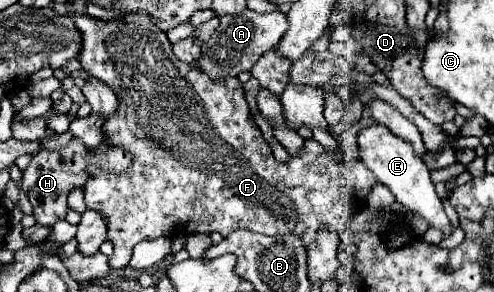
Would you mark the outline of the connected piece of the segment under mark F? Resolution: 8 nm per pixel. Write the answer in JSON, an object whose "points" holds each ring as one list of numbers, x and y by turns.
{"points":[[75,16,73,22,83,32,83,50,81,50,81,56,79,56,83,70,89,72,91,78,97,78,97,80,105,82,117,94,119,102,123,104,123,108,119,106,117,114,103,124,103,134,107,134,107,136,101,142,101,146,93,148,93,150,105,150,105,146,121,146,121,148,129,150,129,154,133,154,133,166,129,166,129,170,125,170,125,174,109,174,105,170,93,170,93,174,89,174,89,178,85,182,85,188,83,188,87,208,93,208,93,210,105,214,107,228,109,228,109,240,113,242,113,248,115,248,113,256,109,258,111,268,125,268,131,260,131,248,141,240,157,238,157,236,179,238,179,236,189,236,189,234,195,234,195,232,201,232,201,234,219,232,221,236,227,236,237,228,245,228,245,230,261,232,261,234,273,236,273,238,279,238,279,236,285,236,285,234,297,234,297,236,303,238,303,246,309,248,317,240,317,234,321,230,333,230,337,234,349,230,349,220,361,208,361,206,351,206,351,204,353,204,353,200,357,200,359,204,365,204,367,194,363,192,363,200,351,196,351,192,347,190,349,182,343,176,347,172,345,162,337,162,335,152,323,152,323,146,315,138,305,142,305,146,301,150,301,156,293,156,287,164,277,162,273,158,273,152,269,152,269,144,263,140,261,130,257,126,253,126,253,122,249,120,249,106,245,102,241,82,237,78,225,78,225,82,209,82,209,78,205,78,205,74,201,74,201,70,197,70,191,64,185,64,185,62,175,58,173,46,169,42,167,34,161,28,153,26,153,24,129,24,129,22,123,22,123,20,101,22,101,20,95,20,95,18,89,18,89,16]]}

